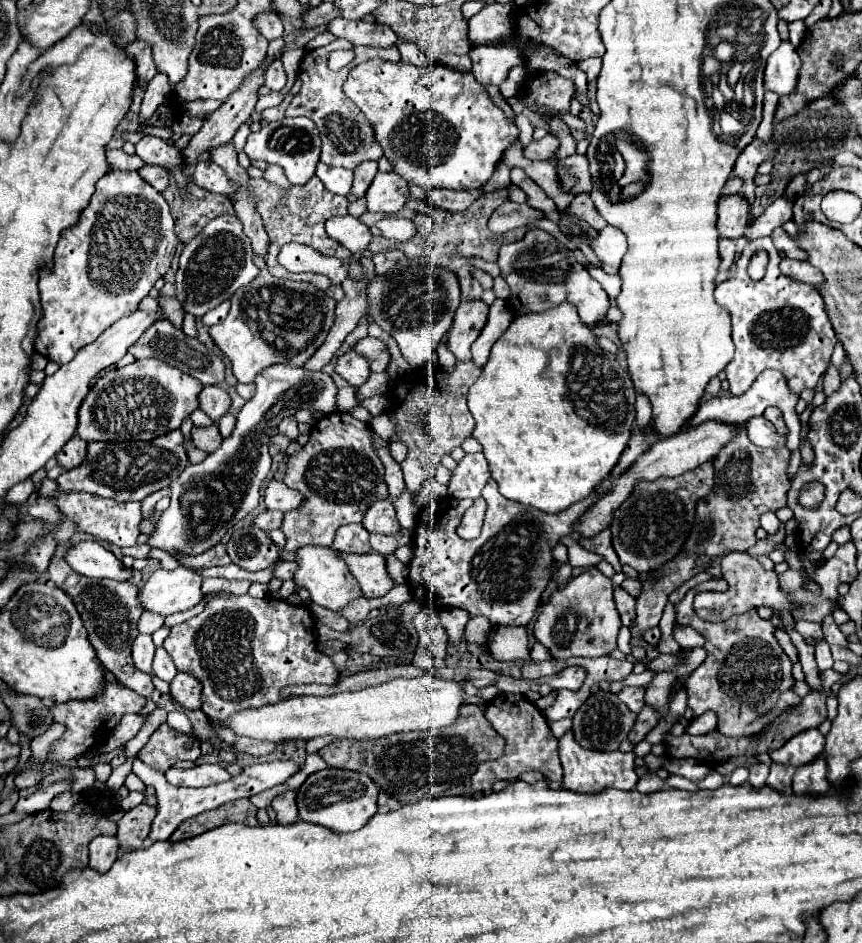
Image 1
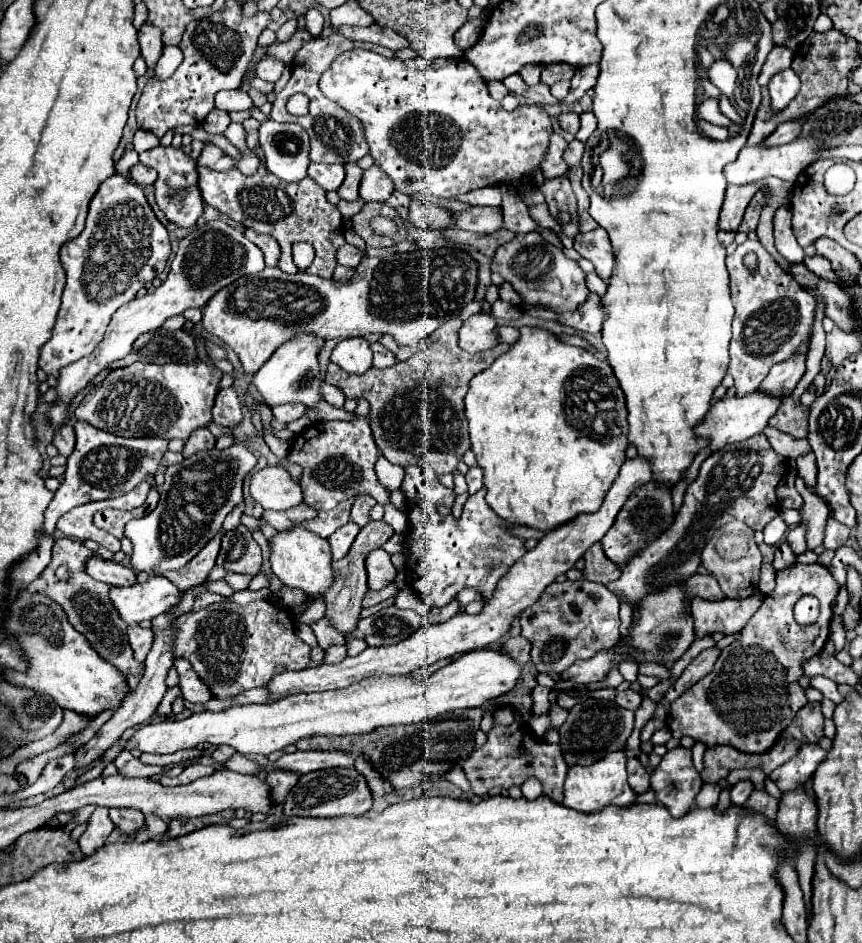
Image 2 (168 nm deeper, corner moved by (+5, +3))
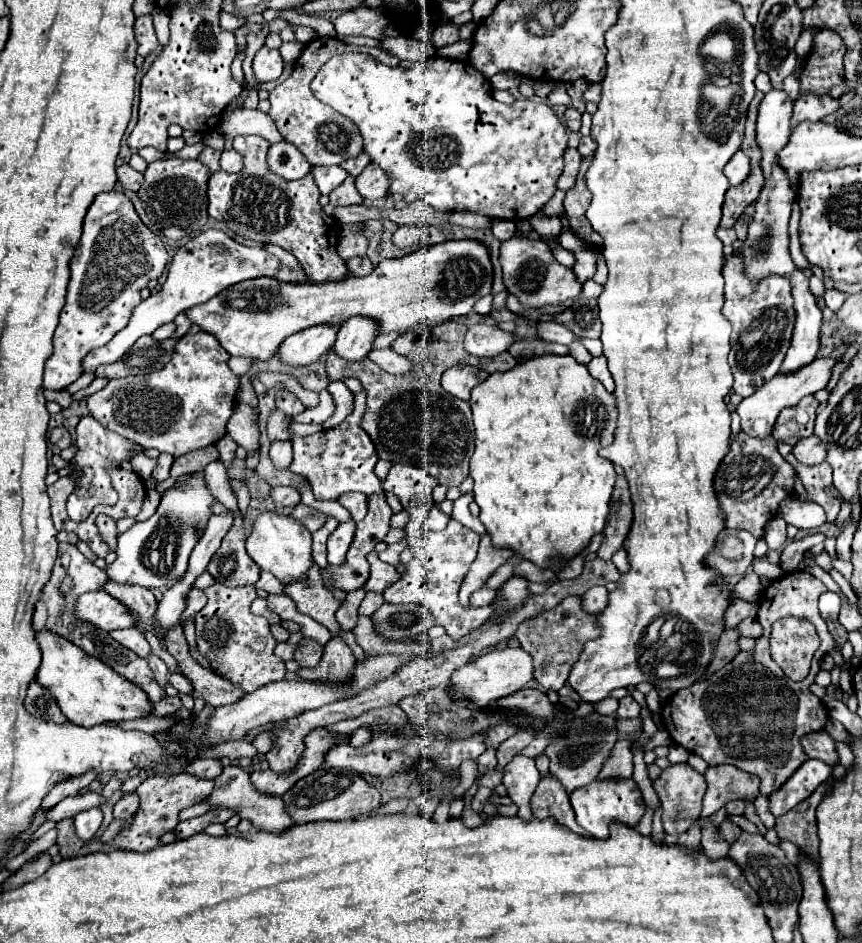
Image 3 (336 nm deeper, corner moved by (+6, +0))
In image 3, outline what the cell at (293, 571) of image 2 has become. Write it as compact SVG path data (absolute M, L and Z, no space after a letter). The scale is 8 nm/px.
M263 513L247 539L247 553L249 557L265 571L273 573L283 585L297 583L307 577L309 569L313 567L313 557L311 557L311 545L313 537L309 529L305 529L301 523L293 521L287 515L277 515L277 513Z

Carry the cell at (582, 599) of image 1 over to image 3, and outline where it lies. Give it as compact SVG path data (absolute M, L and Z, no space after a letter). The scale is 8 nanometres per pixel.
M565 597L561 605L547 609L545 613L537 613L537 617L531 617L521 627L517 627L515 637L519 639L521 647L533 657L535 679L541 687L545 687L547 691L559 691L565 685L571 665L579 659L585 641L599 637L601 627L597 627L597 617L599 615L595 613L585 613L581 597Z

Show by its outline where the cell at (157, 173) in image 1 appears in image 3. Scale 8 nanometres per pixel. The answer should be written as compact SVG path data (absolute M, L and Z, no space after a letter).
M121 165L121 167L117 167L117 179L121 181L121 185L123 185L125 189L129 189L129 191L139 191L141 185L143 185L143 181L145 181L145 175L139 173L139 171L135 171L135 169L129 167L129 165Z

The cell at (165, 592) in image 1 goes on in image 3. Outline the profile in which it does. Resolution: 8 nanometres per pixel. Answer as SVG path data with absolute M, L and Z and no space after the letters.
M93 591L81 595L75 605L75 611L79 619L93 623L105 631L133 627L137 619L125 609L125 605L121 605L115 597L109 597L109 593L105 591Z

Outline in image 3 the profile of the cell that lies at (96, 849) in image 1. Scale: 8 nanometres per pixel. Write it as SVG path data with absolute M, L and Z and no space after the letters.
M87 809L87 811L81 811L77 817L75 817L75 831L77 831L77 837L87 843L95 837L95 833L99 831L103 823L103 813L101 809Z

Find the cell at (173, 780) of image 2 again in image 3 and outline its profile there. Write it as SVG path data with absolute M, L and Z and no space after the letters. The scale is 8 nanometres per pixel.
M181 771L175 775L153 775L153 777L145 779L137 789L137 795L141 799L139 811L135 813L135 819L131 819L131 823L127 823L125 831L115 839L115 843L121 849L131 849L131 851L149 851L149 849L157 847L159 837L177 825L179 811L199 803L203 797L207 797L211 793L211 789L213 789L213 781L193 777L187 771Z

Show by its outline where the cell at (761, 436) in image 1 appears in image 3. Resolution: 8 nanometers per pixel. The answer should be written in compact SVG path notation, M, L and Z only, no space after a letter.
M815 435L805 437L801 441L797 441L797 445L791 451L795 455L795 459L803 465L819 465L825 461L825 445L821 439L817 439Z

